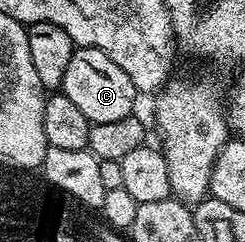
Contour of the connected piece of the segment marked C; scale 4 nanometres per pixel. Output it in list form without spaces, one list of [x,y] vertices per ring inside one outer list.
[[[76,48],[75,54],[69,59],[69,67],[65,70],[61,91],[89,119],[92,125],[114,123],[116,119],[132,116],[135,110],[137,90],[133,79],[105,55],[100,49]]]

